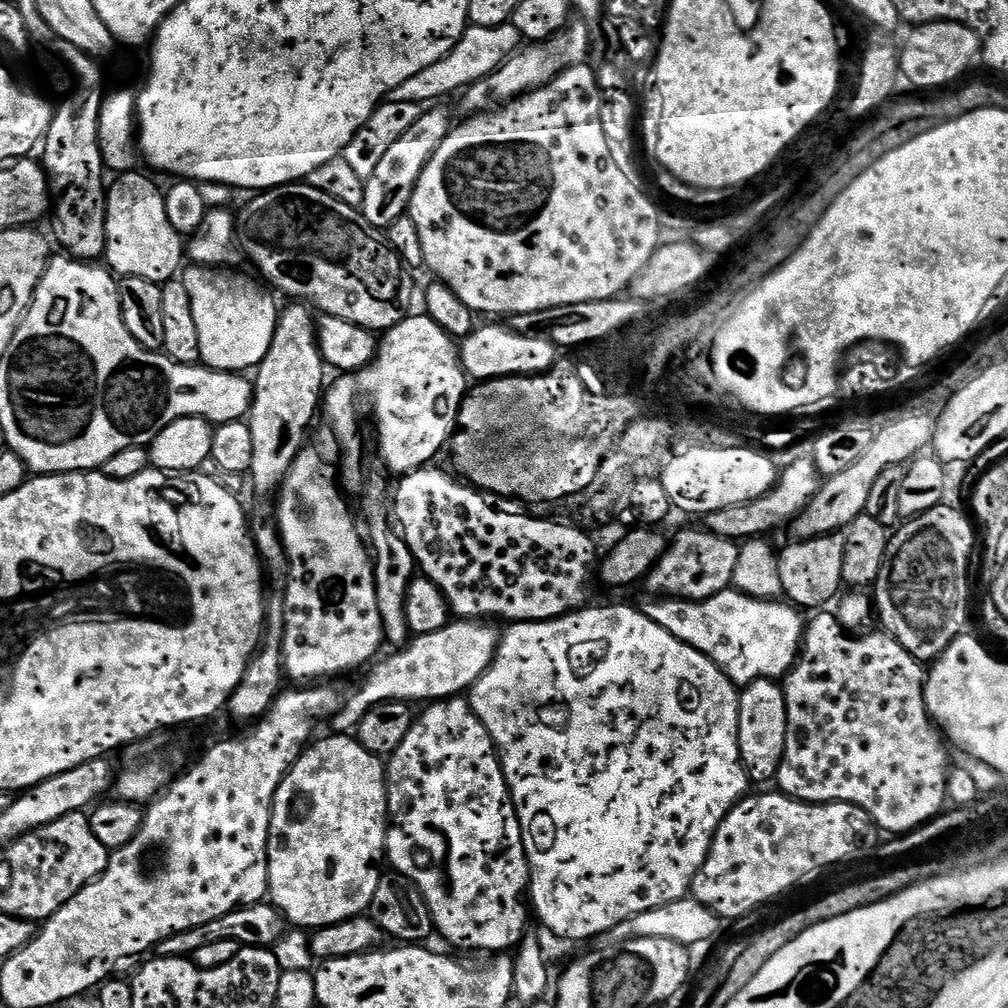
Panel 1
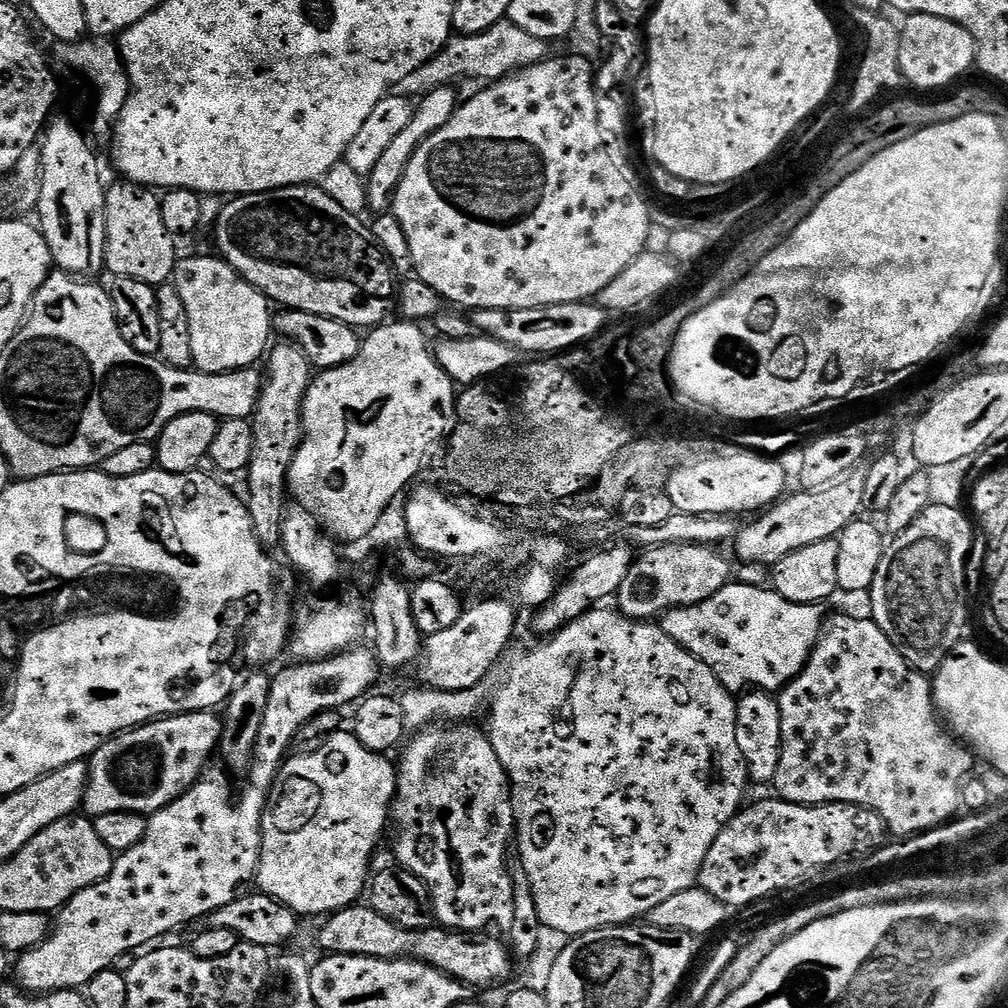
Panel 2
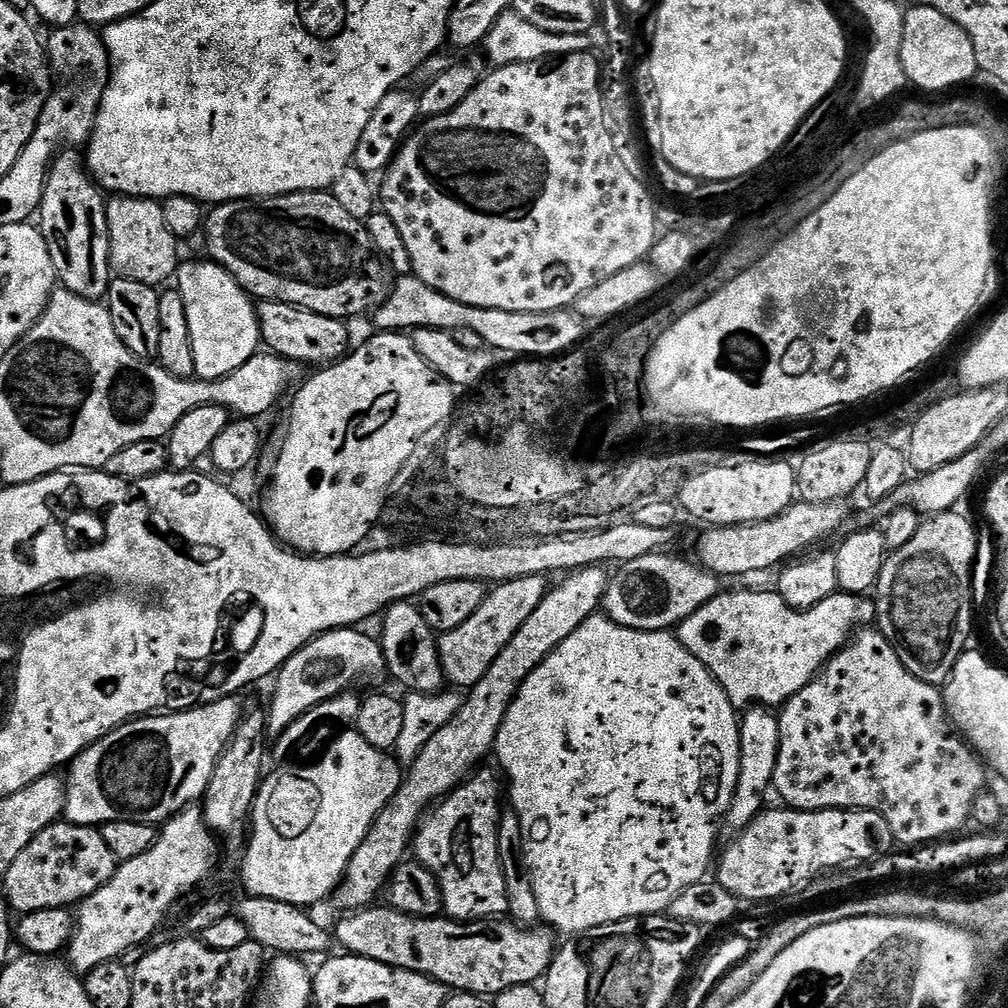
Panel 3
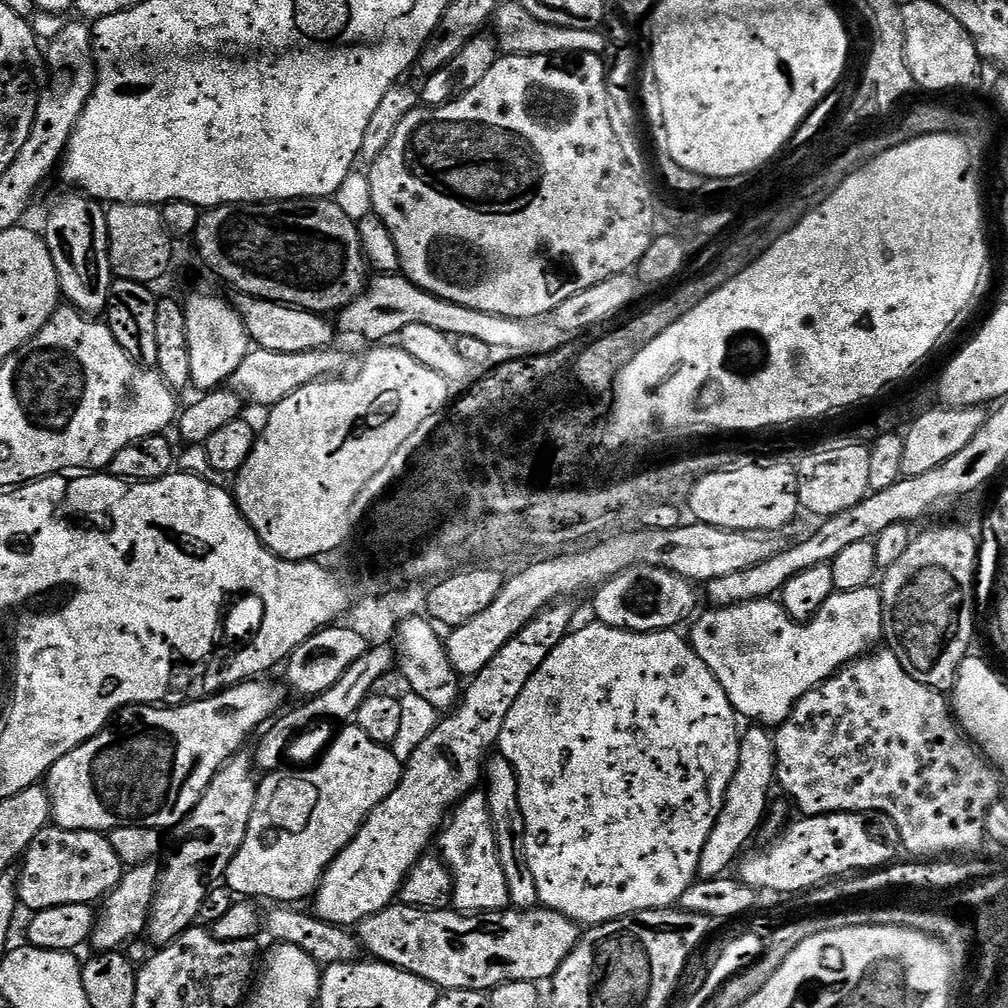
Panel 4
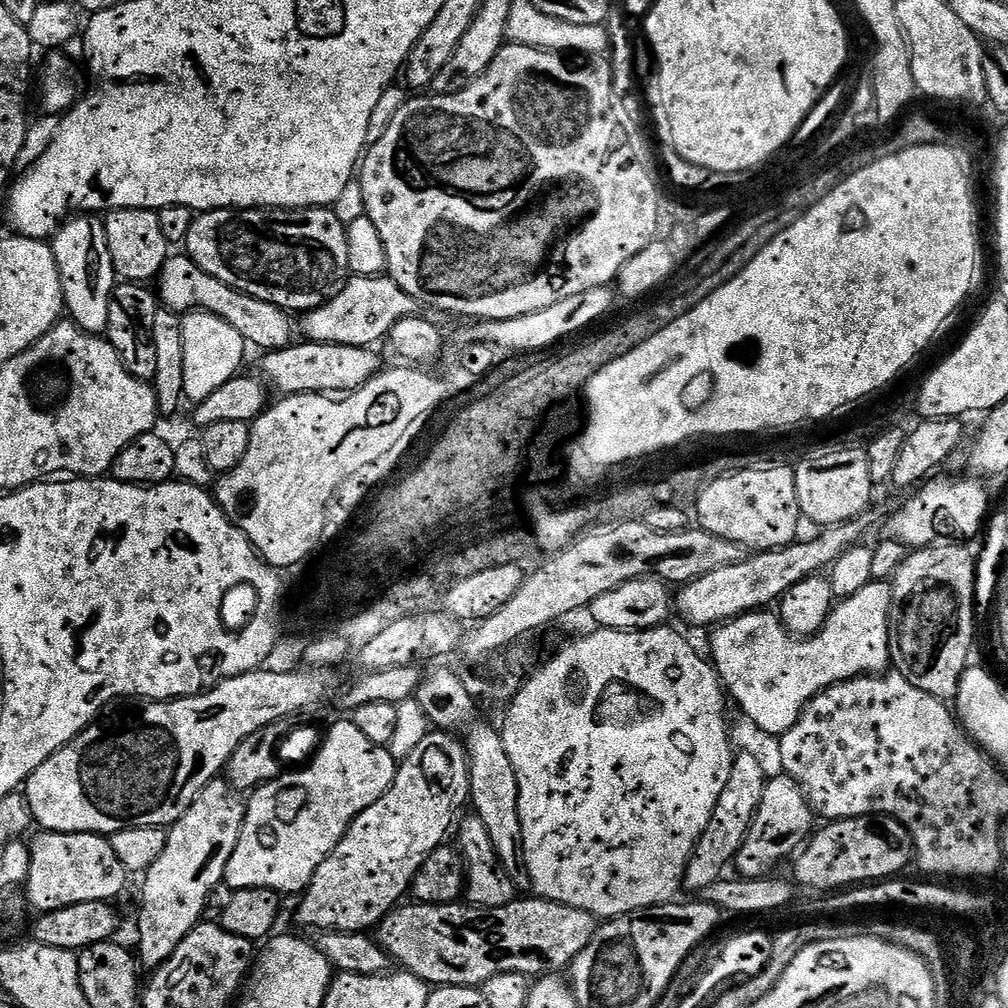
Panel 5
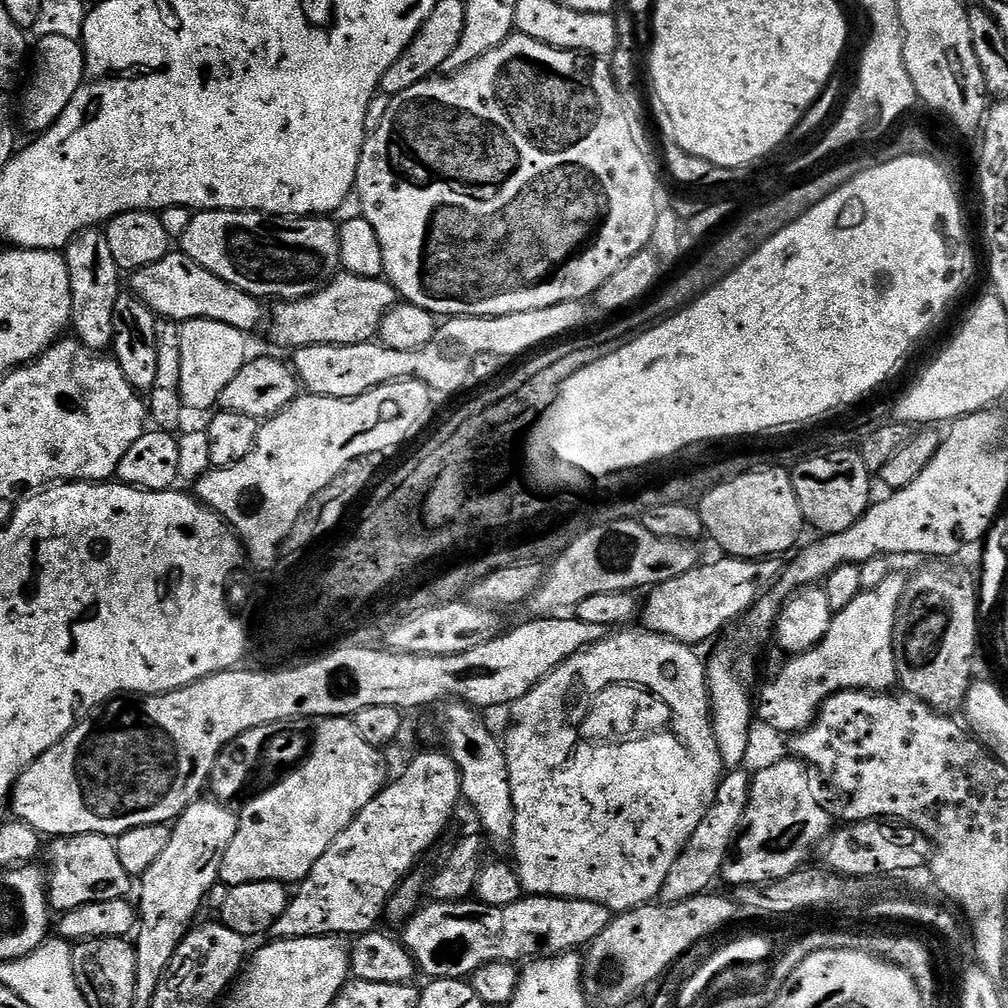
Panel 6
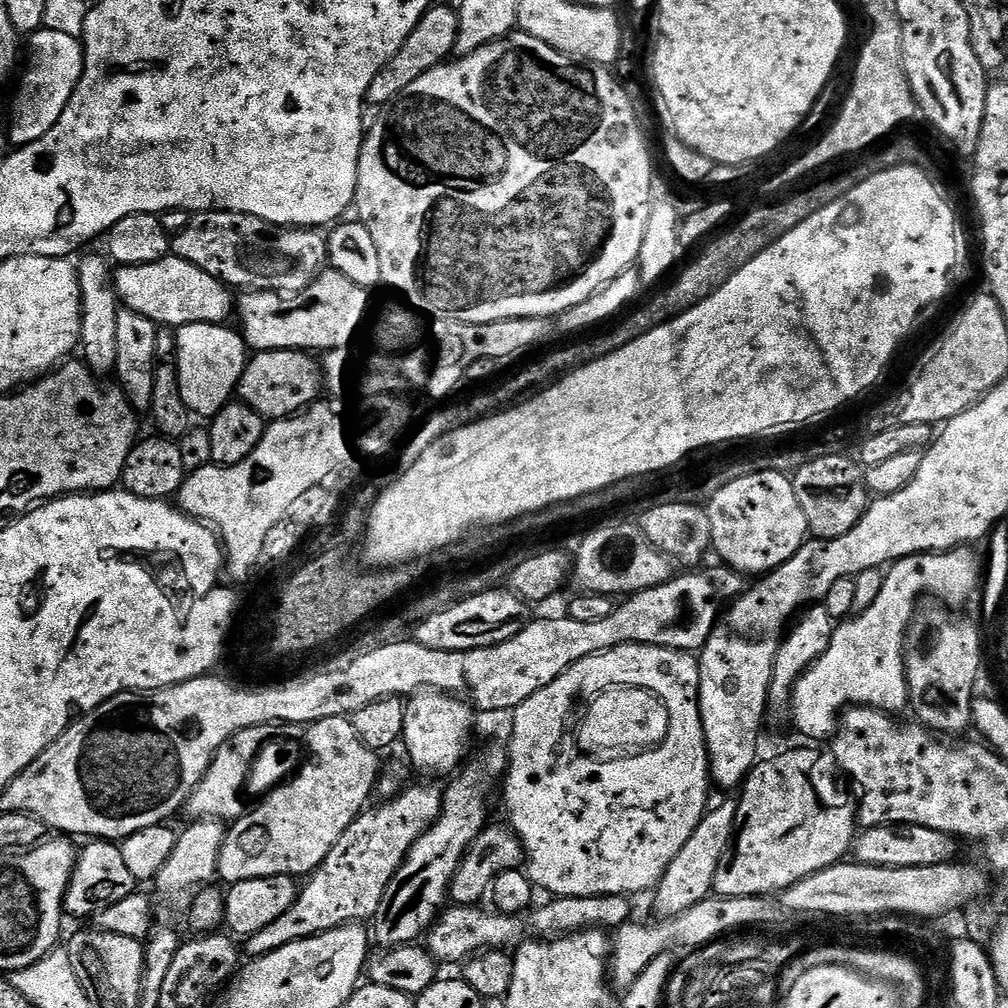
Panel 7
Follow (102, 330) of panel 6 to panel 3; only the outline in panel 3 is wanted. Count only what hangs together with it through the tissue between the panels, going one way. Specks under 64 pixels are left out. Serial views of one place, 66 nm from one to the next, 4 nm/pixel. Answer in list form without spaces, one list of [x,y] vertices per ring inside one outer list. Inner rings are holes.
[[[68,148],[53,160],[38,211],[38,227],[46,238],[57,281],[87,300],[103,301],[114,273],[110,262],[106,198],[86,171],[83,157]]]

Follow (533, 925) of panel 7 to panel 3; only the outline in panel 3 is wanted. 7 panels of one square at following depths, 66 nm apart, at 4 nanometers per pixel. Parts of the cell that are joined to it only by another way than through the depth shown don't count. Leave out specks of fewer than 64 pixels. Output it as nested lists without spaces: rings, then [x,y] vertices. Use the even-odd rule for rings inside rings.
[[[374,904],[363,909],[347,913],[334,928],[334,938],[351,955],[370,958],[382,962],[391,968],[406,969],[408,972],[422,973],[439,981],[446,988],[455,991],[470,992],[485,998],[495,997],[510,986],[537,983],[552,964],[556,950],[555,933],[546,926],[525,928],[506,918],[487,920],[457,921],[446,916],[421,917],[410,916],[396,908]]]

